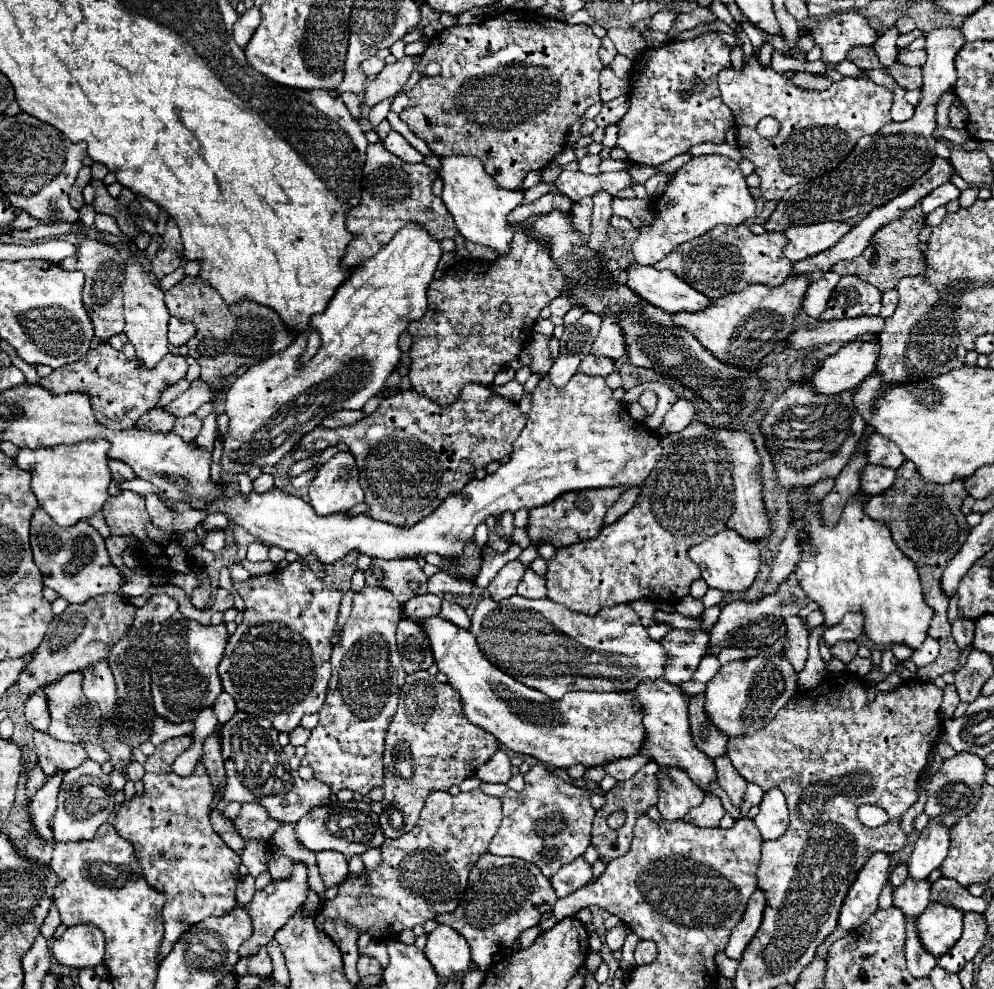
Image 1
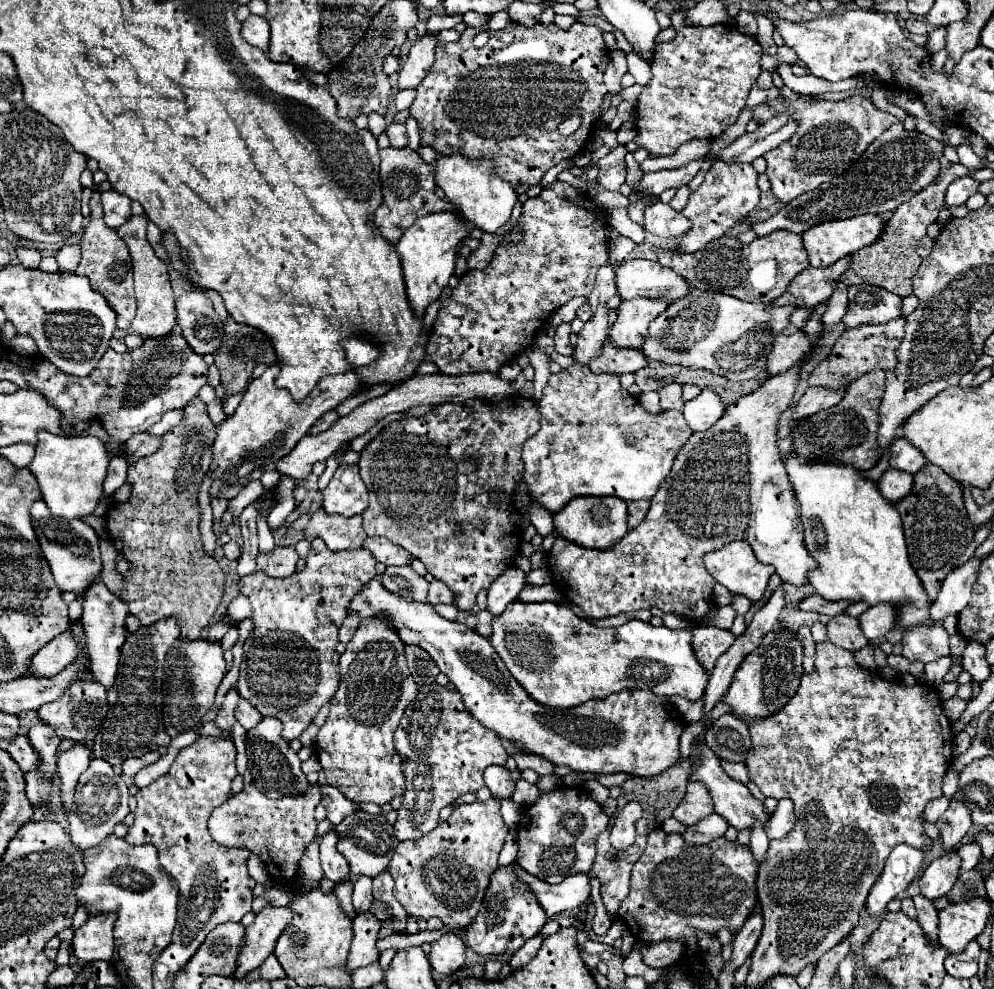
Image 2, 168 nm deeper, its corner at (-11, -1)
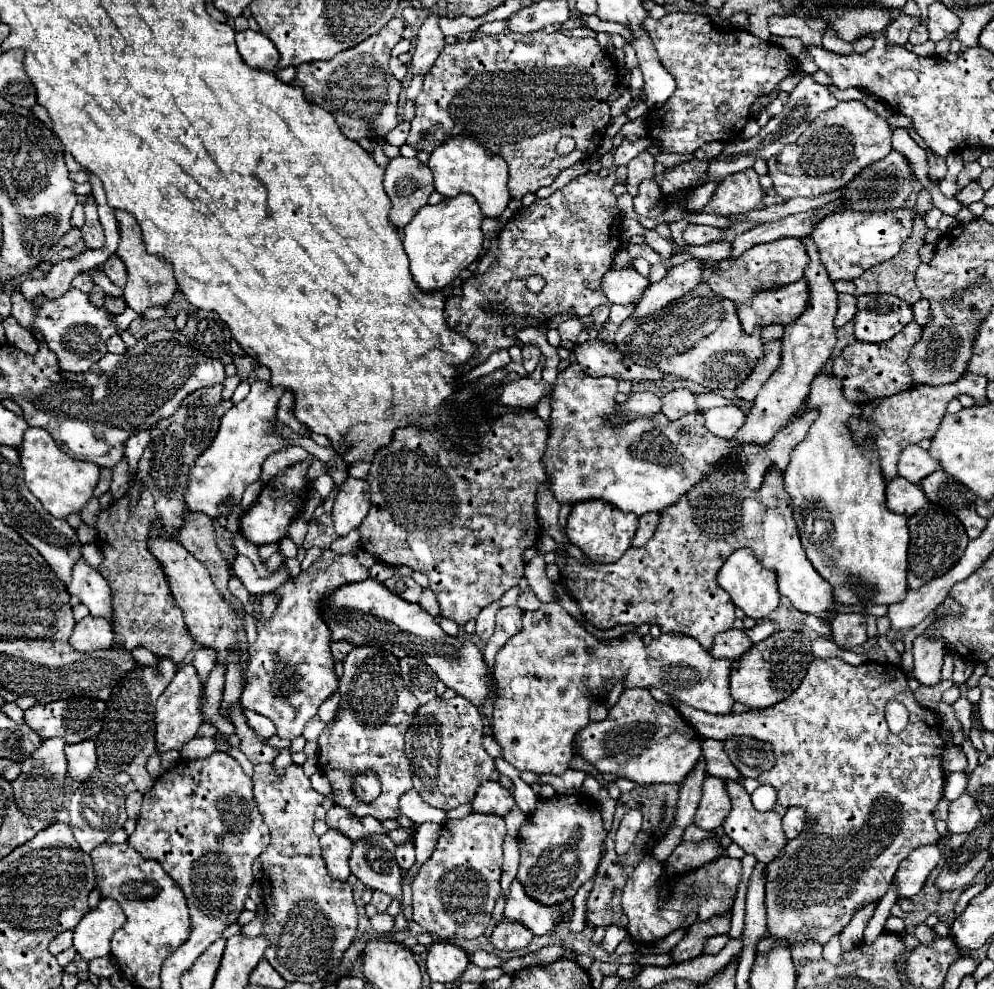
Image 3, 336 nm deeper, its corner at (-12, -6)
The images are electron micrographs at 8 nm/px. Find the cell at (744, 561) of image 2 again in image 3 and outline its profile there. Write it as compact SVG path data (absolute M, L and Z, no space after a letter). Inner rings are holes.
M739 548L735 550L719 568L717 572L717 584L731 594L731 600L735 602L735 606L739 606L749 618L767 618L769 612L773 612L779 604L779 590L777 590L777 582L775 582L775 572L763 568L757 560L755 554L749 548Z

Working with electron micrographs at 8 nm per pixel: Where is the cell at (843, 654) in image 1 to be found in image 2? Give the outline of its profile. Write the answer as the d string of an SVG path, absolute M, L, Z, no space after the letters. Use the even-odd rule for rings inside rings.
M836 615L828 621L828 639L846 649L846 651L860 651L864 645L868 645L868 639L864 637L860 623L856 617L850 615Z

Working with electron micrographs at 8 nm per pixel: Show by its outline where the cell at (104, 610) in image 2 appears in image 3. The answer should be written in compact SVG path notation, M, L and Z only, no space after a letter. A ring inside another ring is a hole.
M83 560L73 568L73 580L67 586L69 594L77 594L81 602L89 608L91 616L101 616L109 622L113 622L113 594L107 584L107 580L93 570Z

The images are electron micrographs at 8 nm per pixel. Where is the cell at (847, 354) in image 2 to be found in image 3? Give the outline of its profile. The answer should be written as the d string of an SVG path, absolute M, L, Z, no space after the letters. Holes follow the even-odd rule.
M909 322L897 336L887 342L853 342L845 346L845 350L833 362L833 376L843 382L843 396L849 402L863 404L873 398L885 398L897 394L901 390L911 388L911 370L907 366L909 350L921 336L921 326L917 322Z

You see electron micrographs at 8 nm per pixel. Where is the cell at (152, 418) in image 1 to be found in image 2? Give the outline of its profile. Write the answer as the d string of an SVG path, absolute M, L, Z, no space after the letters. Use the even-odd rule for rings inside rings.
M140 433L126 443L124 459L128 461L128 465L134 465L140 457L156 451L156 447L160 447L160 437L152 437L152 435L148 437L148 433Z

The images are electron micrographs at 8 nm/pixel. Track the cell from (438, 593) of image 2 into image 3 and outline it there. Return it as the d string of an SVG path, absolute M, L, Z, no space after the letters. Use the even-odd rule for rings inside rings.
M425 588L421 598L419 598L419 604L421 608L425 608L431 616L439 616L439 604L437 604L437 598L435 598L435 592L431 588Z

